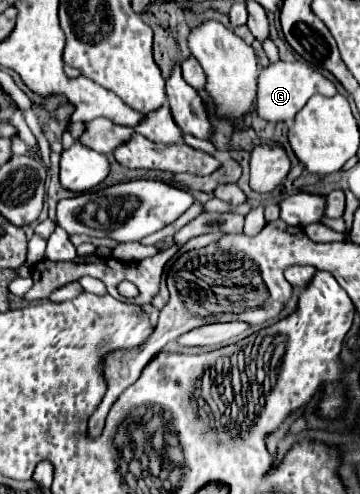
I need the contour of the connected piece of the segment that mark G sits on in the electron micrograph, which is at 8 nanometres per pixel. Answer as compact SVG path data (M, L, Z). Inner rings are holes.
M302 59L294 62L276 62L276 64L270 64L268 68L264 68L258 76L256 112L260 118L264 118L268 122L290 122L314 94L332 98L332 96L336 96L336 88L328 78L324 78L320 74L316 67Z

